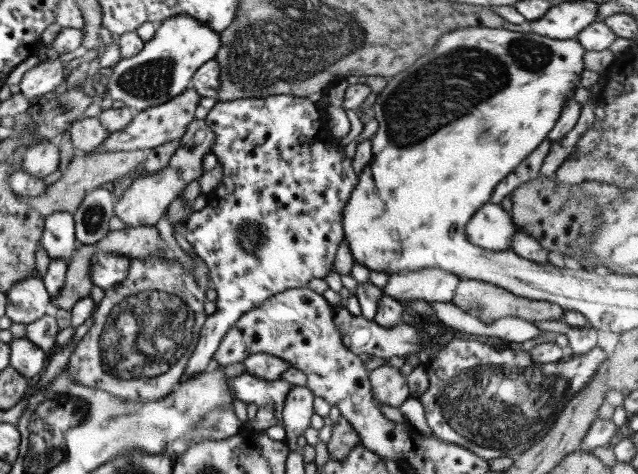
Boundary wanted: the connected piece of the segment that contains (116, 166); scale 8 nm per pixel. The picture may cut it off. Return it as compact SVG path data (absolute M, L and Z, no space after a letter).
M143 149L130 151L109 151L109 152L76 152L68 162L67 167L62 171L60 179L48 185L46 193L37 197L25 197L25 201L38 211L43 219L58 211L74 214L81 205L85 194L100 186L114 184L122 176L134 172L134 167L145 159L146 151Z

